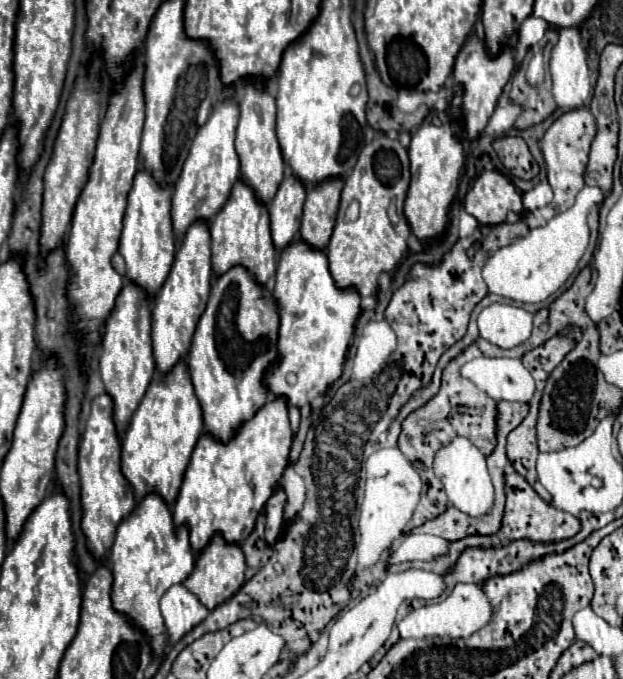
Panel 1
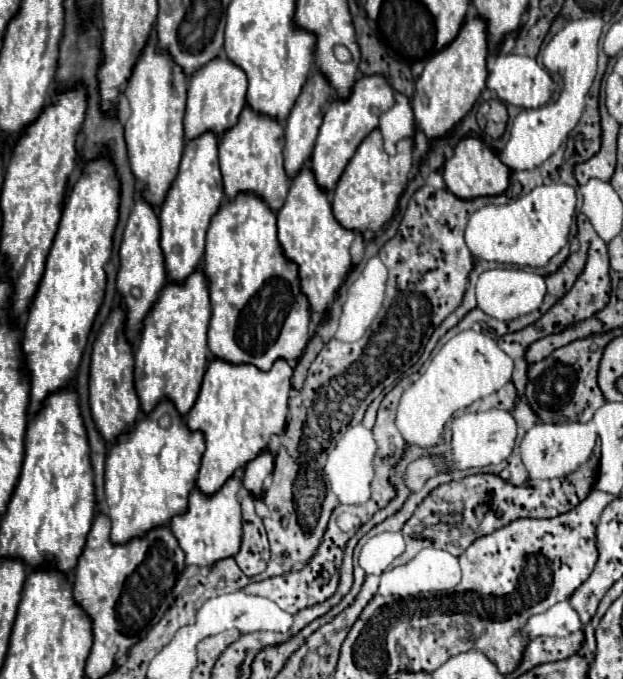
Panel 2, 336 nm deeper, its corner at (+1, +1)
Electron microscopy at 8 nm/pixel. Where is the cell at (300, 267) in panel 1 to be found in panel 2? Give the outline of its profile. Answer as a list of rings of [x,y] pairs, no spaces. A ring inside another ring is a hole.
[[[303,166],[297,176],[291,178],[287,200],[277,212],[277,230],[283,252],[299,266],[301,288],[309,298],[311,310],[325,314],[351,266],[349,248],[355,240],[355,230],[347,230],[335,220],[329,194],[317,184],[315,174],[309,166]]]

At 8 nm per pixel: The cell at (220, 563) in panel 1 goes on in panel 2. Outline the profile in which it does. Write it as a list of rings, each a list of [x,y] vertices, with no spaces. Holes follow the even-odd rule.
[[[231,476],[215,494],[203,494],[199,488],[193,488],[189,494],[187,510],[179,516],[171,518],[171,530],[175,532],[179,546],[185,552],[185,564],[197,564],[201,568],[211,568],[215,560],[223,560],[223,556],[235,556],[241,546],[241,508],[237,500],[237,490],[241,488],[241,480]]]

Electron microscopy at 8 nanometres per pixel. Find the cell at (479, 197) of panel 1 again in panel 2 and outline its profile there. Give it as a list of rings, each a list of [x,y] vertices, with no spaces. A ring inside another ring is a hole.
[[[465,136],[459,140],[459,144],[453,148],[453,156],[443,162],[441,172],[447,190],[455,192],[455,196],[463,196],[465,200],[475,196],[495,196],[499,192],[505,192],[511,174],[511,170],[499,160],[499,156],[481,138],[473,136]]]

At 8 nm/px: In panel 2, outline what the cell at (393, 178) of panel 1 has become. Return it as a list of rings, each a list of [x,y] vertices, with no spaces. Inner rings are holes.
[[[373,130],[369,136],[363,138],[363,142],[357,146],[353,158],[345,166],[331,194],[333,214],[341,226],[363,232],[363,230],[379,230],[391,220],[397,208],[399,196],[409,180],[411,146],[413,146],[413,140],[405,138],[395,144],[397,148],[395,156],[389,156],[383,148],[383,136],[379,130]]]

